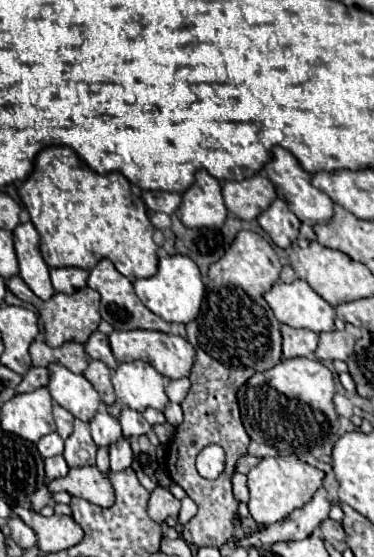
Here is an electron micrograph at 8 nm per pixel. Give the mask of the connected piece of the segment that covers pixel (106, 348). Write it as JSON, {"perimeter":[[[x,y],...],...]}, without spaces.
{"perimeter":[[[96,331],[90,335],[90,339],[86,341],[86,353],[92,357],[92,359],[100,359],[104,361],[110,369],[116,369],[118,367],[118,361],[116,357],[112,355],[112,349],[110,349],[110,341],[108,341],[108,335]]]}

